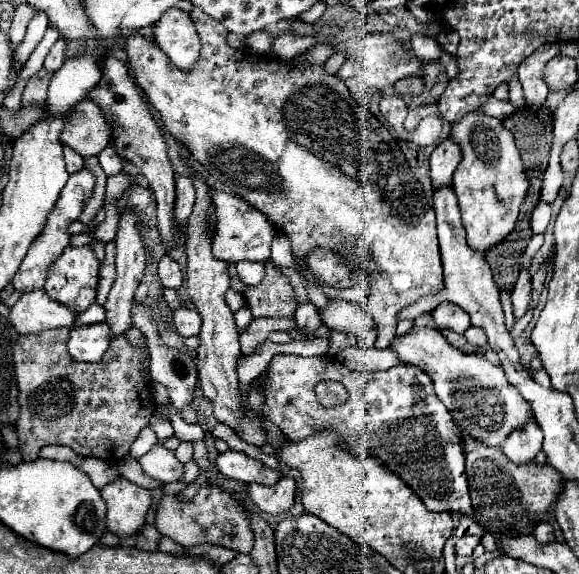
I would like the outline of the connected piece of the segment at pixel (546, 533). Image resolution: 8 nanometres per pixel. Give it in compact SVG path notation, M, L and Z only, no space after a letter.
M541 522L541 524L537 524L537 528L533 530L533 534L535 534L535 538L539 540L539 542L543 542L543 544L547 544L547 542L551 542L555 536L553 536L553 526L549 524L549 522Z

